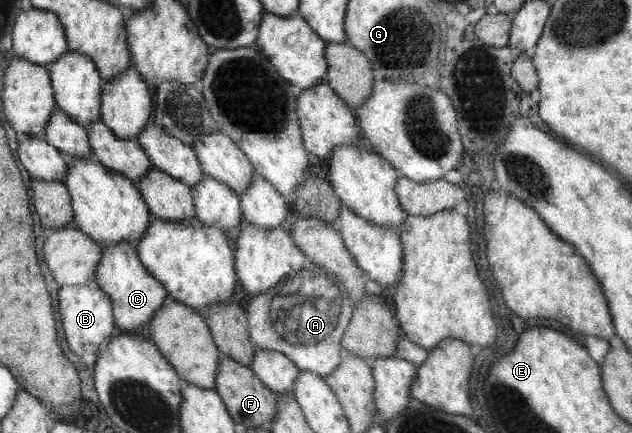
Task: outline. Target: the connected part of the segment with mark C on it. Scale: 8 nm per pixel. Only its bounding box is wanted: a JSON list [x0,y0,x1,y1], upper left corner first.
[95,241,169,333]

